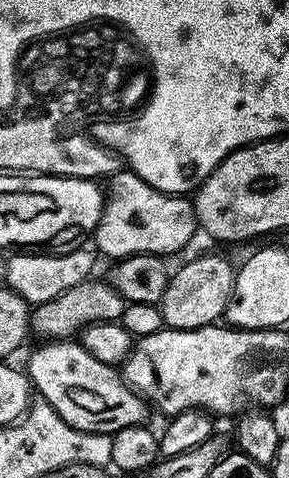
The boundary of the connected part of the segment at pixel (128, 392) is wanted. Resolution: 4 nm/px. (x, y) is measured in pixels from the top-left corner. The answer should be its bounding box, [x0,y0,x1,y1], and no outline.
[27,342,151,437]

